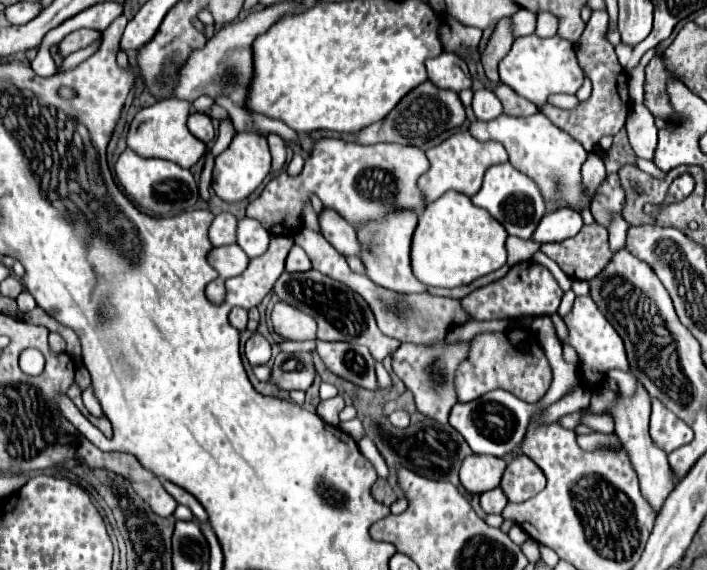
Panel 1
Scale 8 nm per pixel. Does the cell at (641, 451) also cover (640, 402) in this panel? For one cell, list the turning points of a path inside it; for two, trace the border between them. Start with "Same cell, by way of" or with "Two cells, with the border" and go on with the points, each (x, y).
Same cell, by way of (641, 447), (635, 417)

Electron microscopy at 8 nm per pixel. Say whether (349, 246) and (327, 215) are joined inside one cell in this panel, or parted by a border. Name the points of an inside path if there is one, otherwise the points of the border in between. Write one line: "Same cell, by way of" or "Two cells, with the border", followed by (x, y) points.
Same cell, by way of (338, 231)

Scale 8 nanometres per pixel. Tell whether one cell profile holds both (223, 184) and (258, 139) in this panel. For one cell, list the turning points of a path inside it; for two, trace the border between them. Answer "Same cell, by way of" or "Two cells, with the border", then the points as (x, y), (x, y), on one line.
Same cell, by way of (233, 175)

